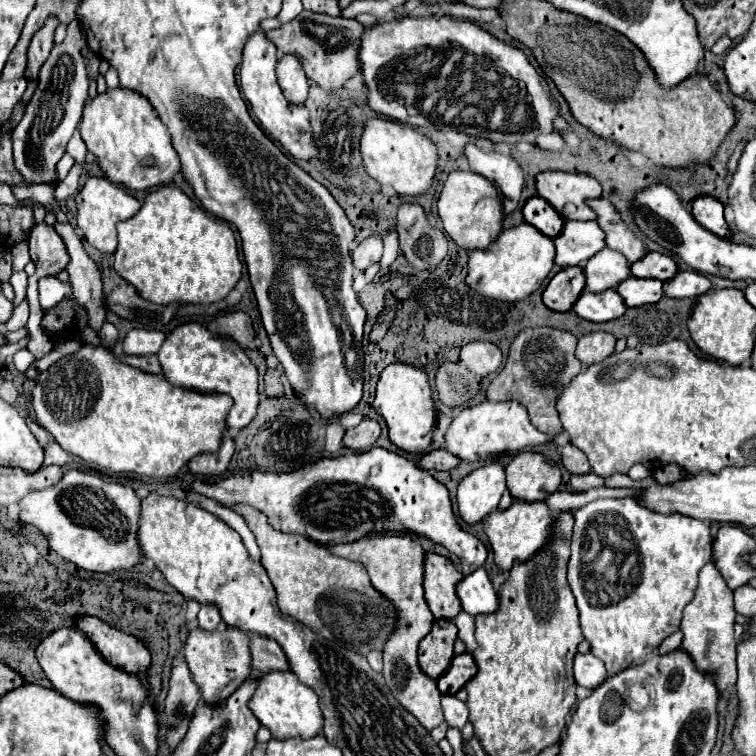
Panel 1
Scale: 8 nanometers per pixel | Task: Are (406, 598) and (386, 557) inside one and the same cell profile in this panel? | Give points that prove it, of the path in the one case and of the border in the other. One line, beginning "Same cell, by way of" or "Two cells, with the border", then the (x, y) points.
Same cell, by way of (393, 576)

